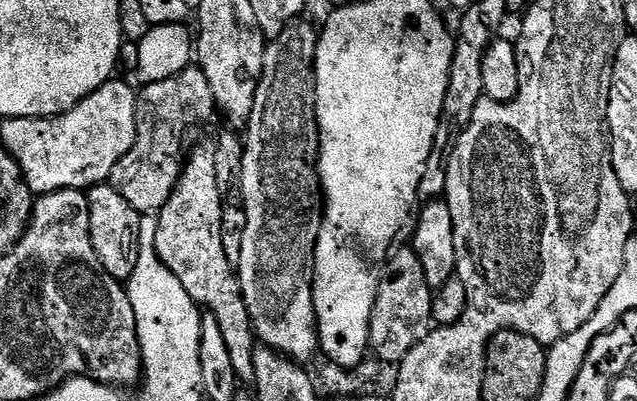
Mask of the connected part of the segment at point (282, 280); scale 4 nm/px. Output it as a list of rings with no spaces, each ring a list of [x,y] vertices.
[[[294,20],[283,28],[283,32],[277,38],[272,39],[265,47],[265,59],[263,60],[263,72],[257,81],[257,95],[255,105],[261,114],[251,112],[247,123],[247,129],[243,134],[244,152],[242,160],[242,190],[243,204],[246,205],[246,228],[242,234],[242,251],[239,252],[239,260],[235,263],[237,276],[241,280],[241,295],[247,304],[249,319],[253,322],[254,335],[271,350],[278,354],[284,354],[286,358],[293,359],[298,364],[308,363],[308,358],[318,353],[317,341],[317,317],[315,316],[315,300],[313,299],[313,273],[315,272],[315,248],[319,240],[319,228],[321,227],[321,215],[323,213],[323,191],[321,189],[321,171],[317,169],[317,162],[321,158],[321,133],[317,123],[317,40],[319,37],[318,27],[312,26],[306,20]]]

